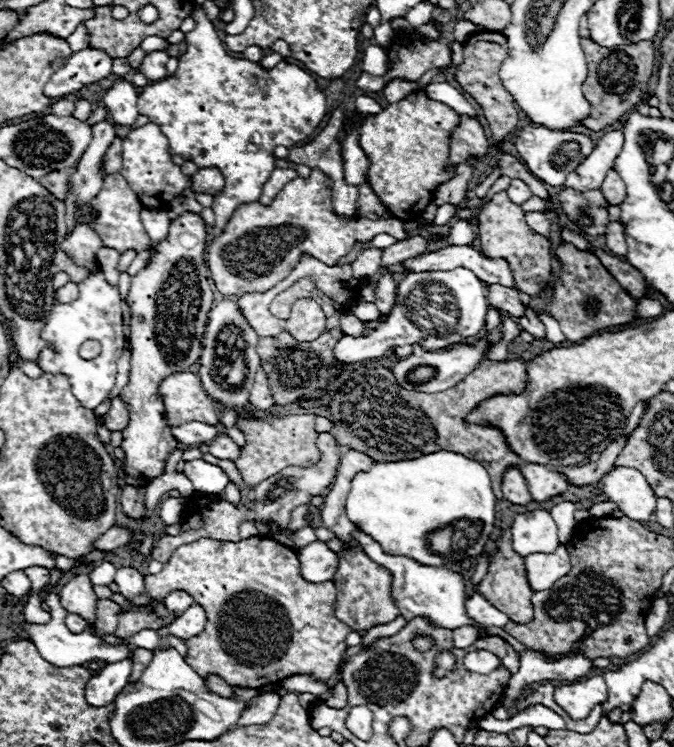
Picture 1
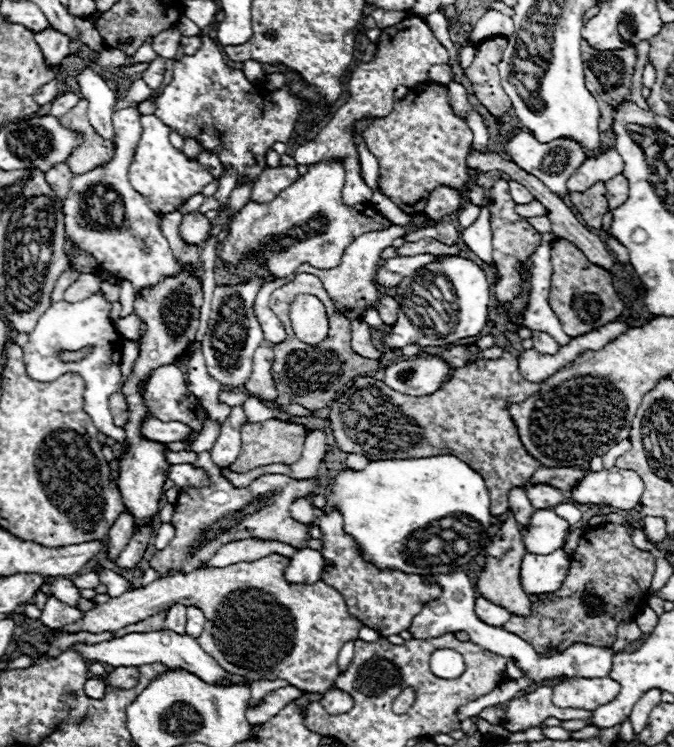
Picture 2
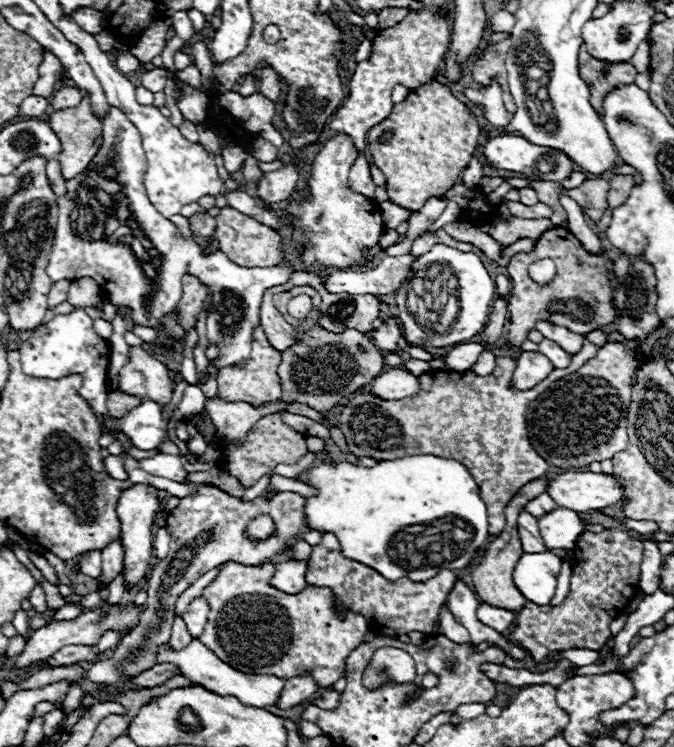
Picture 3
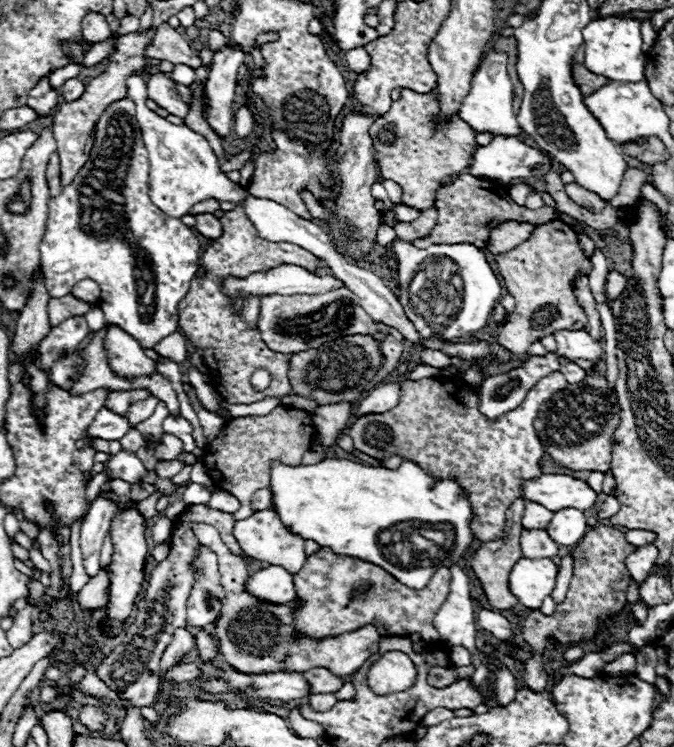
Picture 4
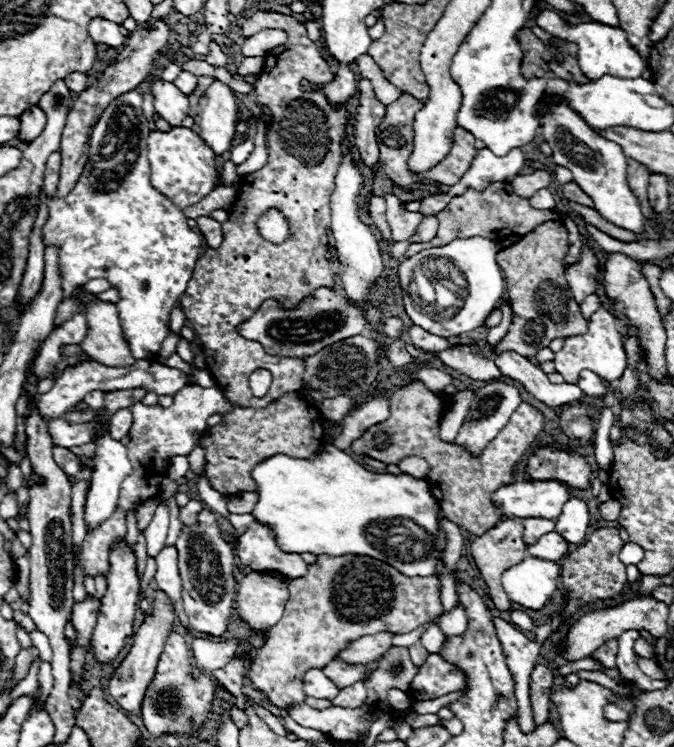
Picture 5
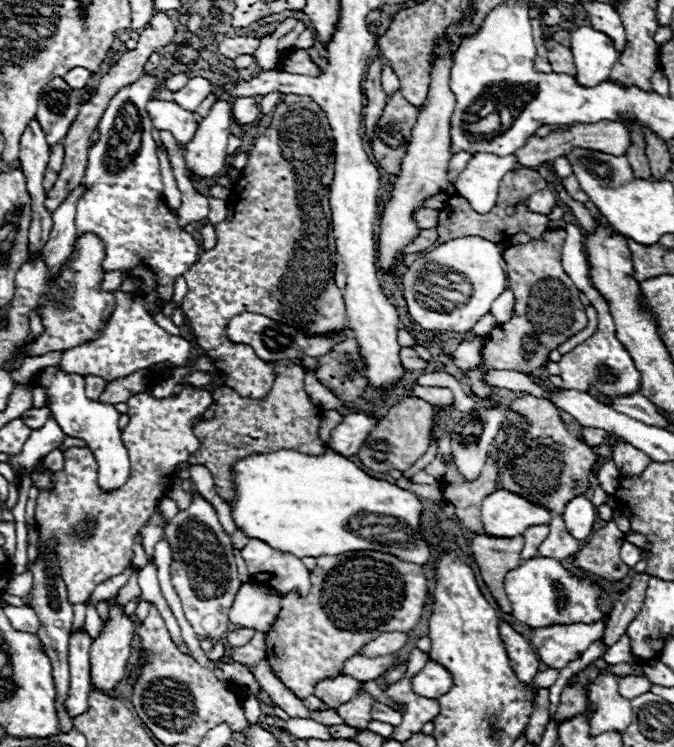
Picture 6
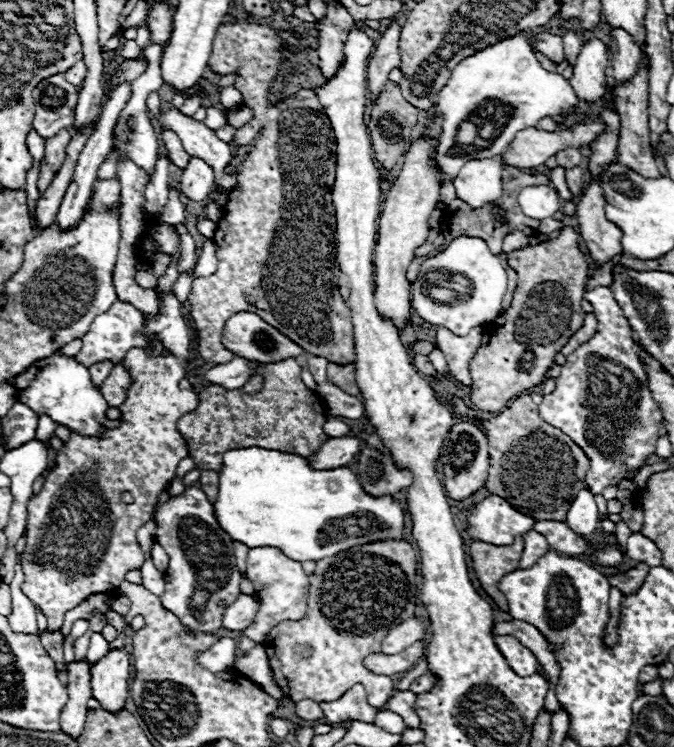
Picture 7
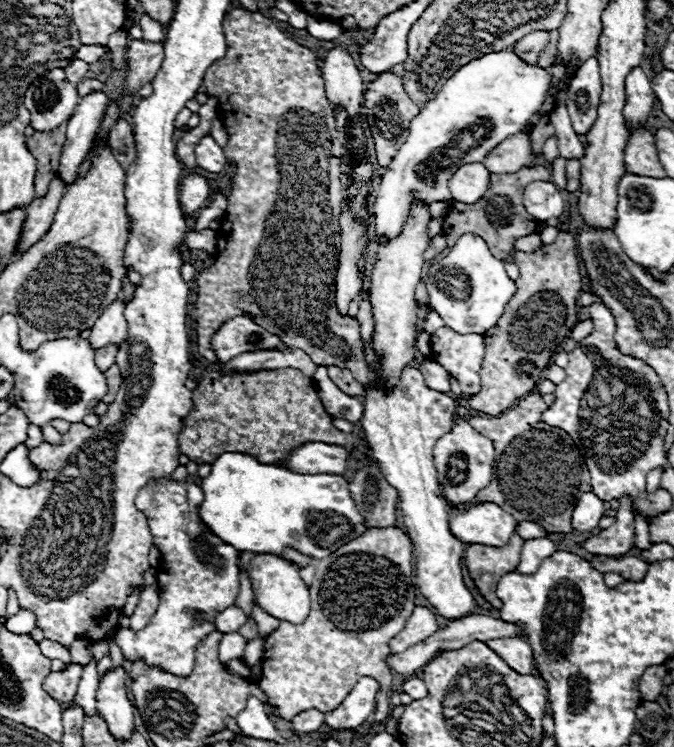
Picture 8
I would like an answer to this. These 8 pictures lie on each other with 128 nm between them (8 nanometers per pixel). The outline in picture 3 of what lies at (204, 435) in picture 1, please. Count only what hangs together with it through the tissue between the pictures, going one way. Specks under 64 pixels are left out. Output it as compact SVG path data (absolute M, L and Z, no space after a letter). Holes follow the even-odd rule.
M150 400L142 402L130 414L118 418L116 422L140 450L156 448L166 436L166 422L162 420L162 410L156 402Z

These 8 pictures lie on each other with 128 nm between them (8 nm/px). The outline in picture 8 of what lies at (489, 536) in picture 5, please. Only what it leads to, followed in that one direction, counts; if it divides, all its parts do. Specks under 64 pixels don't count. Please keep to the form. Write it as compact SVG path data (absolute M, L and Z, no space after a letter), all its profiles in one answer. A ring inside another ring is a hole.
M512 534L510 542L502 548L470 544L466 548L466 566L468 572L480 590L480 594L494 606L500 608L502 600L496 596L498 578L506 572L514 572L520 562L520 550L524 540L518 534Z

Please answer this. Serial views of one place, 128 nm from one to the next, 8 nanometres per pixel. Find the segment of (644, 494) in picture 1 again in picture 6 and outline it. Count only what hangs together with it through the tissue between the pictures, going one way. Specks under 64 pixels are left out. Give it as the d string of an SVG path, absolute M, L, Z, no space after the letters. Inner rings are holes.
M496 490L482 502L482 522L484 534L492 536L516 536L526 530L526 526L548 524L554 514L540 504L528 502L526 498L510 492Z

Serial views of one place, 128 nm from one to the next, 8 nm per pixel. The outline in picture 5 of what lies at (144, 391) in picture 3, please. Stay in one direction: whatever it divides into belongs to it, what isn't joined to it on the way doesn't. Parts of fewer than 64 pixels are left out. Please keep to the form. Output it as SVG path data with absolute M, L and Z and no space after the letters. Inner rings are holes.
M92 302L86 310L90 326L88 336L82 340L86 354L106 366L130 366L136 360L130 354L128 340L120 328L116 306L110 302Z

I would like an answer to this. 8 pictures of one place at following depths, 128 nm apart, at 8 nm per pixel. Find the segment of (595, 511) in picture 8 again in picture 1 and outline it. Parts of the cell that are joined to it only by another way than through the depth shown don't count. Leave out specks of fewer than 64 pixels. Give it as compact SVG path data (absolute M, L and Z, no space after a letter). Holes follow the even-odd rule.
M532 510L518 514L510 526L512 550L526 558L536 552L554 552L558 542L558 526L546 510Z

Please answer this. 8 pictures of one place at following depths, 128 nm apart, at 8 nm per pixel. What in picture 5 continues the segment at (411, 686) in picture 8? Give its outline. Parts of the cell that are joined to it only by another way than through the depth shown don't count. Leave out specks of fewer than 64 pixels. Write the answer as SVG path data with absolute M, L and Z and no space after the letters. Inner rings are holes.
M430 654L414 678L412 694L418 700L432 700L466 688L466 674L438 654Z

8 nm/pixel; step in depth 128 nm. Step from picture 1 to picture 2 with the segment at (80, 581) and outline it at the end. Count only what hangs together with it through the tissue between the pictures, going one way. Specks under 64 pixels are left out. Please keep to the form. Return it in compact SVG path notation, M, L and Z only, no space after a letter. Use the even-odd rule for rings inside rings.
M60 578L60 580L56 580L56 582L50 584L50 590L52 590L52 594L54 594L60 602L64 602L64 604L68 604L68 606L72 606L72 608L76 608L76 606L78 606L78 600L82 598L82 596L80 596L80 588L76 588L72 580Z

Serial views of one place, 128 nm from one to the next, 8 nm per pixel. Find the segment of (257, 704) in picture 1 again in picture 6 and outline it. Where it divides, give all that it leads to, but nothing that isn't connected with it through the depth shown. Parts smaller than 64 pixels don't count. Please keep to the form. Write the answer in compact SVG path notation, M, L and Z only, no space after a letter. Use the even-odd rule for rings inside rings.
M352 656L350 660L344 662L342 674L352 676L358 682L368 682L380 678L390 666L394 666L396 658L386 656L386 658L362 658L362 656Z

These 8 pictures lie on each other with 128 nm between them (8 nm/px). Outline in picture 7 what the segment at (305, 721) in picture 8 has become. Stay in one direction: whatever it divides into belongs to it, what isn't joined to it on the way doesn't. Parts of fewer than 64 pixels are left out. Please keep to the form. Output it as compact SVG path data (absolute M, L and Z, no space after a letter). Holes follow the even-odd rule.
M300 700L300 702L296 704L296 714L298 714L302 720L306 720L306 722L312 722L312 720L318 720L318 718L324 716L320 704L314 702L314 700Z

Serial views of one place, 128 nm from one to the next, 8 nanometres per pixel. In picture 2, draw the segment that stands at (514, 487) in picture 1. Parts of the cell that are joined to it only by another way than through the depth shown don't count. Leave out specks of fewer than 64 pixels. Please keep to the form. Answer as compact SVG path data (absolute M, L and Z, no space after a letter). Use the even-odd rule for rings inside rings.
M518 486L518 488L512 488L510 494L508 494L508 500L510 500L510 510L514 512L516 520L520 524L526 524L530 514L534 512L528 496L526 496L526 488L524 486Z

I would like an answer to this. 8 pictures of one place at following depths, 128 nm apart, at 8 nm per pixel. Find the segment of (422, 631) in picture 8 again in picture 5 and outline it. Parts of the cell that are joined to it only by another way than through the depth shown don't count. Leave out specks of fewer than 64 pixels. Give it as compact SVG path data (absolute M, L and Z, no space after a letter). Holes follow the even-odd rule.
M378 632L378 634L362 636L358 640L352 640L344 650L340 650L336 660L342 660L346 664L366 666L370 662L376 662L390 646L392 646L392 634L390 632Z

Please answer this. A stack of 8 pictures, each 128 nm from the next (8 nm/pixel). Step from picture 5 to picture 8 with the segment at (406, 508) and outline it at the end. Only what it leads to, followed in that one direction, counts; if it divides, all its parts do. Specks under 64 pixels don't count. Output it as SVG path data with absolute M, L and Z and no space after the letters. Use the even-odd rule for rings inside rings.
M224 452L216 458L216 462L212 464L212 472L202 478L200 486L204 490L204 502L200 506L202 522L240 552L246 550L282 554L284 548L290 546L304 556L322 560L342 544L368 532L368 526L364 524L364 518L350 496L348 480L340 474L296 474L282 466L262 464L258 462L258 458L248 454Z

